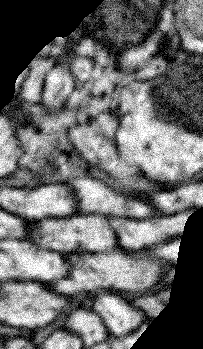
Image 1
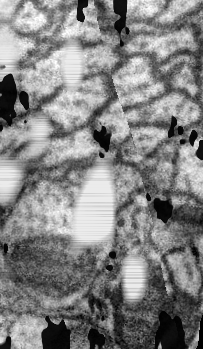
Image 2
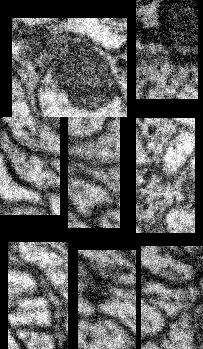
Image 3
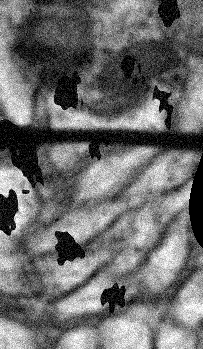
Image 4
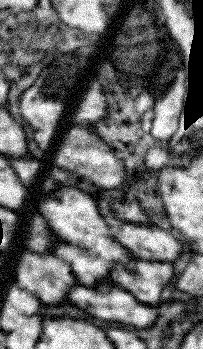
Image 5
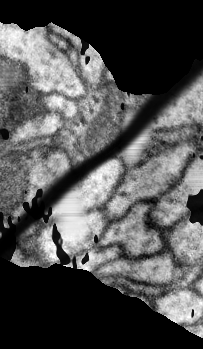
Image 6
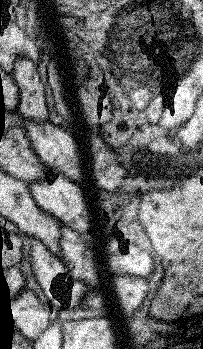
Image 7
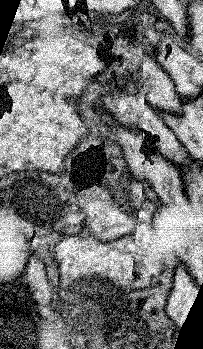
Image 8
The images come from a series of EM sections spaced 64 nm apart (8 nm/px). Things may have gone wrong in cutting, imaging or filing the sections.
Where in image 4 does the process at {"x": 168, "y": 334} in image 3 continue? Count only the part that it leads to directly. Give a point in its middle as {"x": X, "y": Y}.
{"x": 58, "y": 274}

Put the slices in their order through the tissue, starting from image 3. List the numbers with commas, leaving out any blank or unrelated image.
3, 1, 2, 5, 7, 4, 6, 8

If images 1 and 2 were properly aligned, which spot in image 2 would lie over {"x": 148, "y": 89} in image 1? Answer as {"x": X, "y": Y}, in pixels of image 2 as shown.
{"x": 97, "y": 255}

